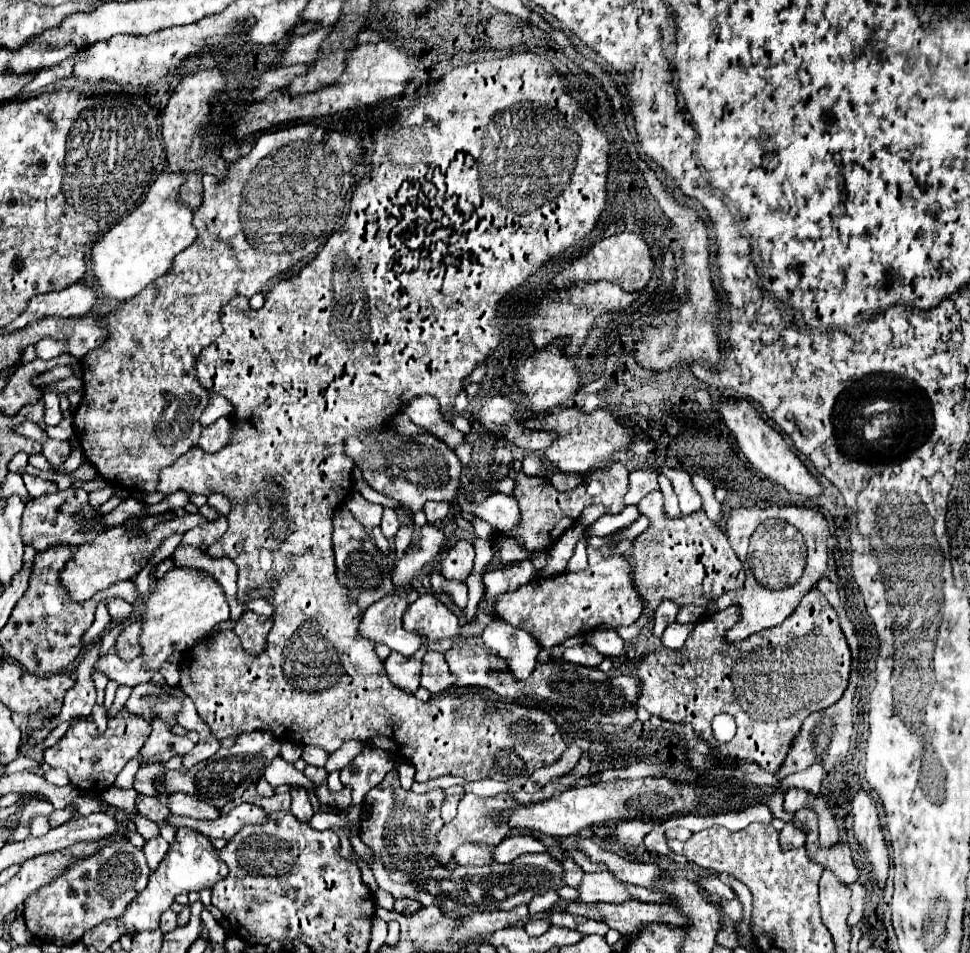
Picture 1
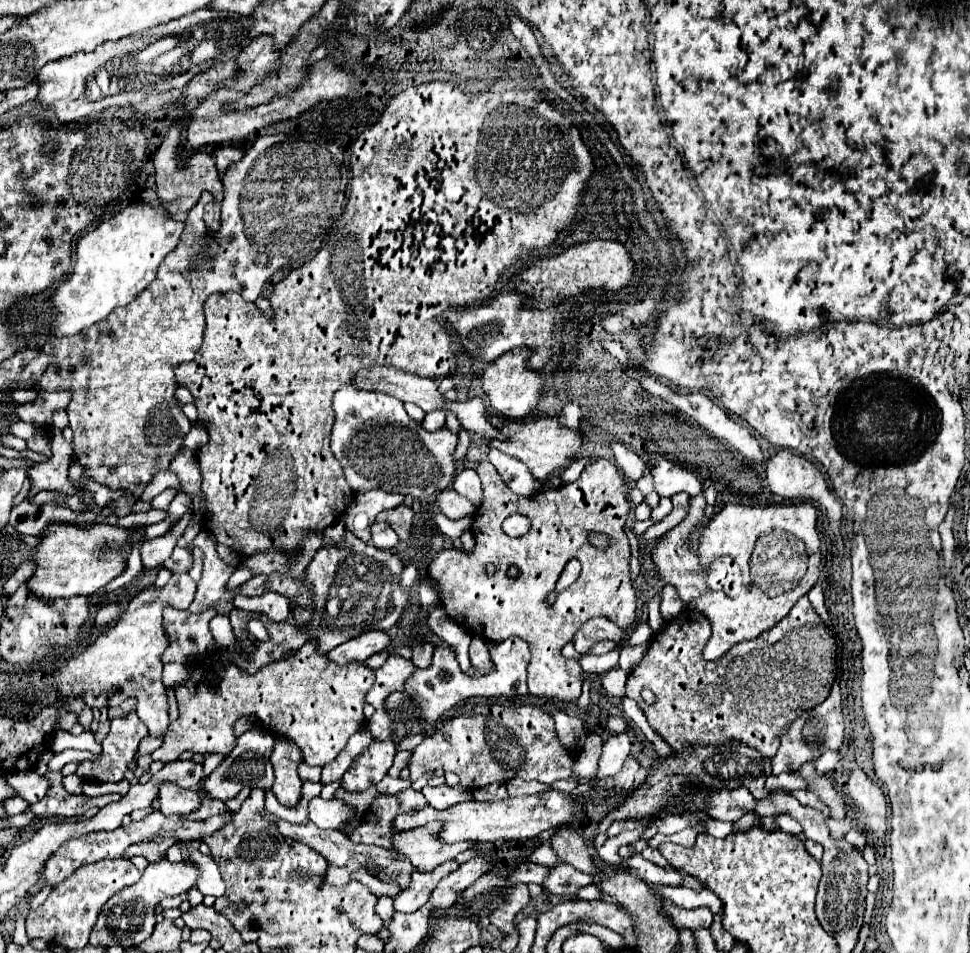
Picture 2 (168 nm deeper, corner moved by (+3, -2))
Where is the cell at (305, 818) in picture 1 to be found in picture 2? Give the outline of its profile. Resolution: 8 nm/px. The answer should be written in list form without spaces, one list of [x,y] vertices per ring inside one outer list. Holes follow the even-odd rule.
[[[277,740],[271,764],[275,770],[275,782],[271,786],[271,792],[277,796],[277,800],[283,806],[295,806],[301,796],[301,778],[297,774],[297,766],[303,762],[301,750],[291,740]]]

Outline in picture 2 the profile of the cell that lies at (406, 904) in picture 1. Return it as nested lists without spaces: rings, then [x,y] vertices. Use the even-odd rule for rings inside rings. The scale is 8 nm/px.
[[[453,859],[440,864],[431,872],[415,872],[411,876],[409,888],[405,888],[403,892],[399,892],[395,896],[395,910],[397,912],[419,910],[429,900],[429,892],[437,886],[439,880],[454,872],[458,867],[459,863],[456,859]]]

